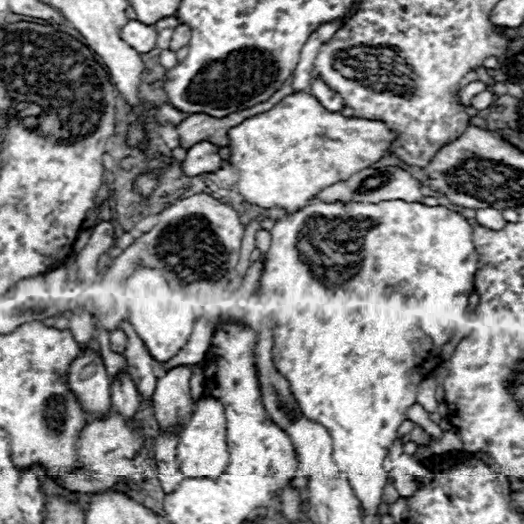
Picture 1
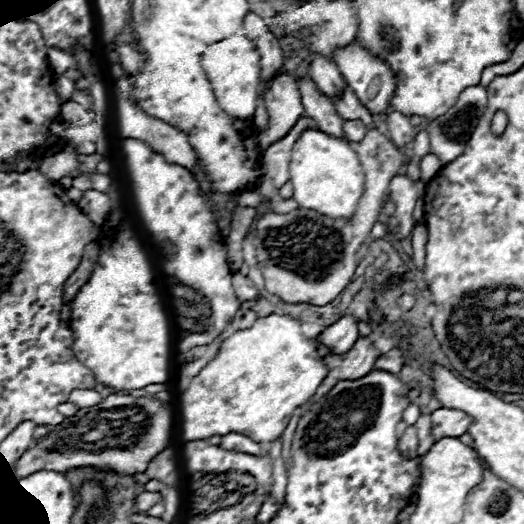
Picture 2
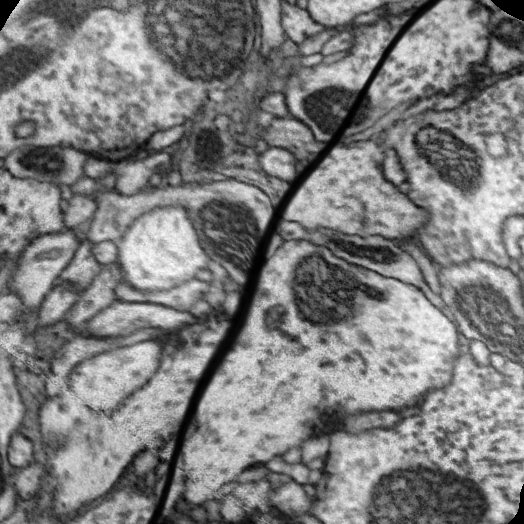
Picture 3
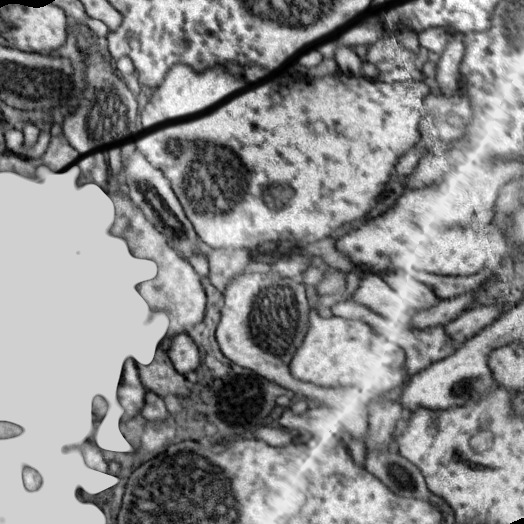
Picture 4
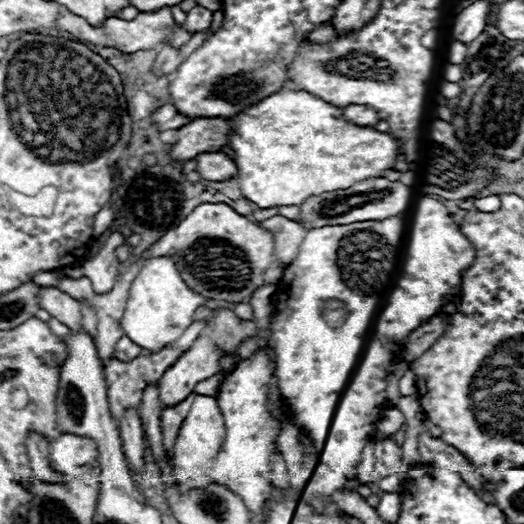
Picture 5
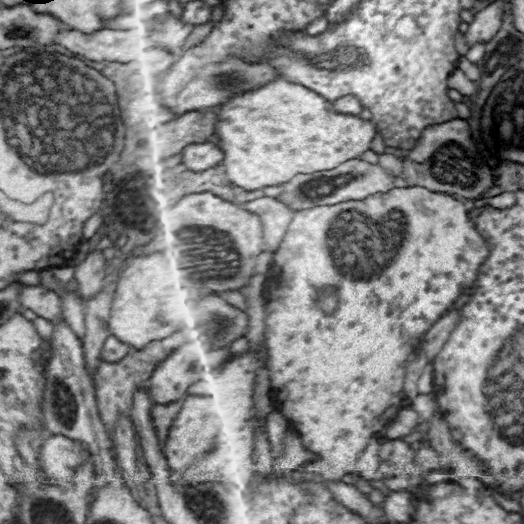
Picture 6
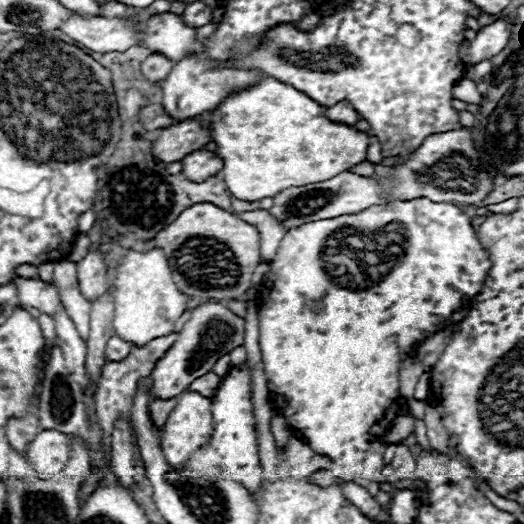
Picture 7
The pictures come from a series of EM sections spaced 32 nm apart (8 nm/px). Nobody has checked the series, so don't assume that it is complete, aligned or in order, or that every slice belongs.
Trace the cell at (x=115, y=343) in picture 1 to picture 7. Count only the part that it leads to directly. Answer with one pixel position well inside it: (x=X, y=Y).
(x=117, y=350)

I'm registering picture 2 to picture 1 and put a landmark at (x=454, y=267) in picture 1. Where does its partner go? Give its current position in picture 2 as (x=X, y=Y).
(x=96, y=338)

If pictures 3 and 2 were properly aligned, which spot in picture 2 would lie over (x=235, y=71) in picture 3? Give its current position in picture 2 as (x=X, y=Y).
(x=442, y=340)

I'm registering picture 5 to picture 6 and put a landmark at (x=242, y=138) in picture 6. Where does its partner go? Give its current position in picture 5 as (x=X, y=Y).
(x=253, y=150)

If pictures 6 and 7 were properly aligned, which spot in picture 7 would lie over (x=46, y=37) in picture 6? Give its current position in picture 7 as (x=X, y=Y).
(x=46, y=21)

